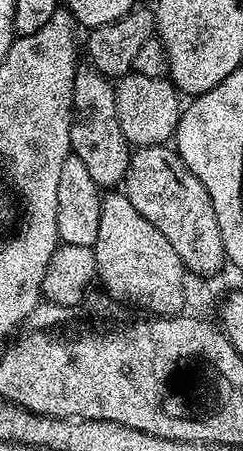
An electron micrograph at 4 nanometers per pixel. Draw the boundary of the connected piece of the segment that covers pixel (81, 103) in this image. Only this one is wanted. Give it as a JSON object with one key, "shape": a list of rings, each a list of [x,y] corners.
{"shape":[[[83,64],[75,71],[73,100],[71,101],[71,152],[85,164],[89,176],[100,188],[119,188],[124,185],[132,145],[117,120],[116,83],[97,72],[90,65]]]}

